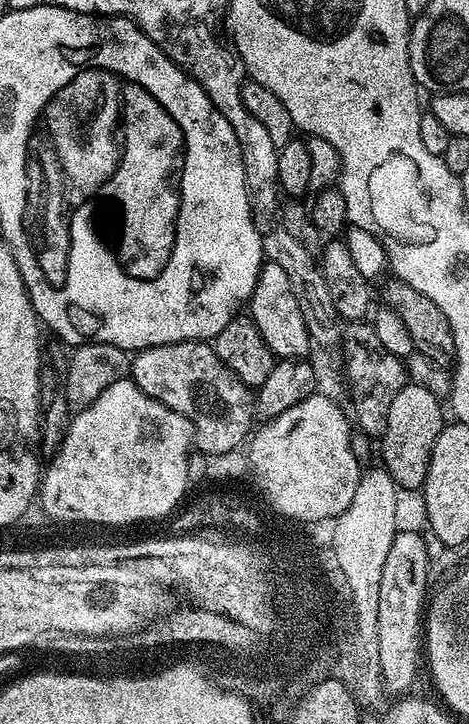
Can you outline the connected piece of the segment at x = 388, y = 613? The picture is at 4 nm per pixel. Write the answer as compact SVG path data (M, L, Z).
M399 529L390 550L384 553L382 586L378 586L374 630L378 634L379 661L383 687L390 693L404 694L416 680L416 671L422 668L422 617L426 612L428 585L425 571L429 556L425 535L414 530Z

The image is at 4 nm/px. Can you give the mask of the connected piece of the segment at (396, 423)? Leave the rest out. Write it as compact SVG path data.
M411 382L405 383L404 388L394 394L394 402L390 402L390 414L386 414L386 430L379 437L378 444L380 456L384 459L382 467L397 489L423 489L434 442L446 423L440 404L441 397Z

